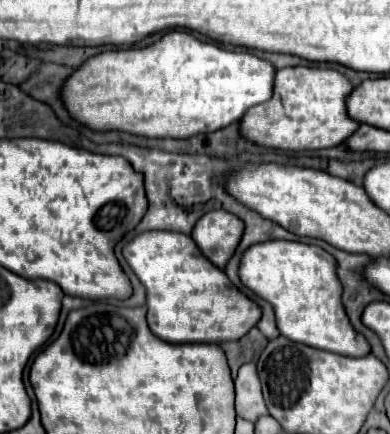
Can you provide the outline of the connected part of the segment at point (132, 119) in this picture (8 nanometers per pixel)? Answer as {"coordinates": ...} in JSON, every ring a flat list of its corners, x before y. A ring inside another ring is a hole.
{"coordinates":[[171,30,145,48,99,52,63,84,61,100,79,124,145,138,191,138,237,122,247,108,271,98,275,68,249,52,229,52,201,42,186,30]]}

